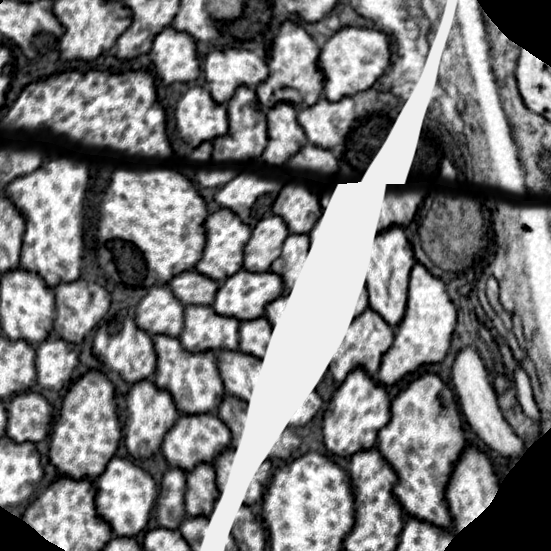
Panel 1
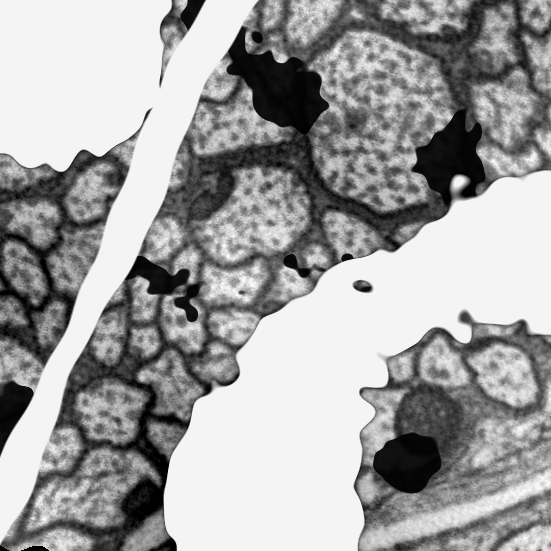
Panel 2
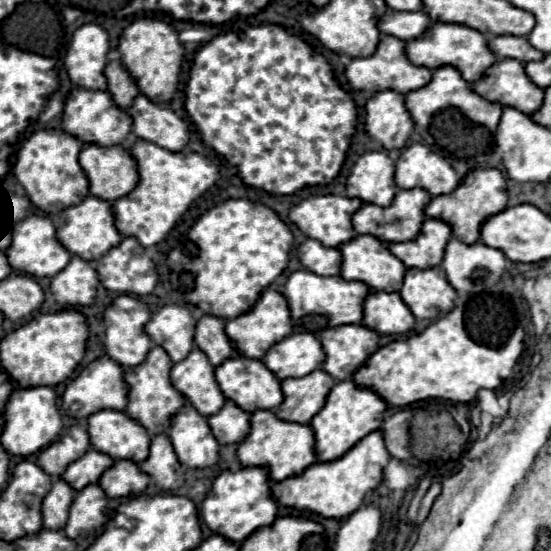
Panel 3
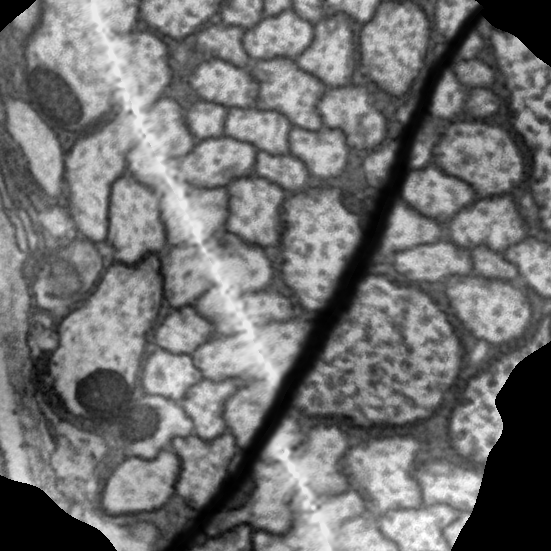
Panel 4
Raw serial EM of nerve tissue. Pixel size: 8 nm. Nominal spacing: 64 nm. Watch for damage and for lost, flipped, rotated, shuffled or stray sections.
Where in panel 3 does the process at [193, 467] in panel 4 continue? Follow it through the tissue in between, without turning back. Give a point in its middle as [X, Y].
[484, 193]

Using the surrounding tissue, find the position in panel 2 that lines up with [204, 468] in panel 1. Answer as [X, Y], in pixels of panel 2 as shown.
[6, 283]

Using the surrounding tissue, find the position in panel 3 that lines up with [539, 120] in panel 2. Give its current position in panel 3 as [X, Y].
[388, 13]

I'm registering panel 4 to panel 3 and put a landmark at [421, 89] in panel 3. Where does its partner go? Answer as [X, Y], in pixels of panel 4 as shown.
[284, 496]

